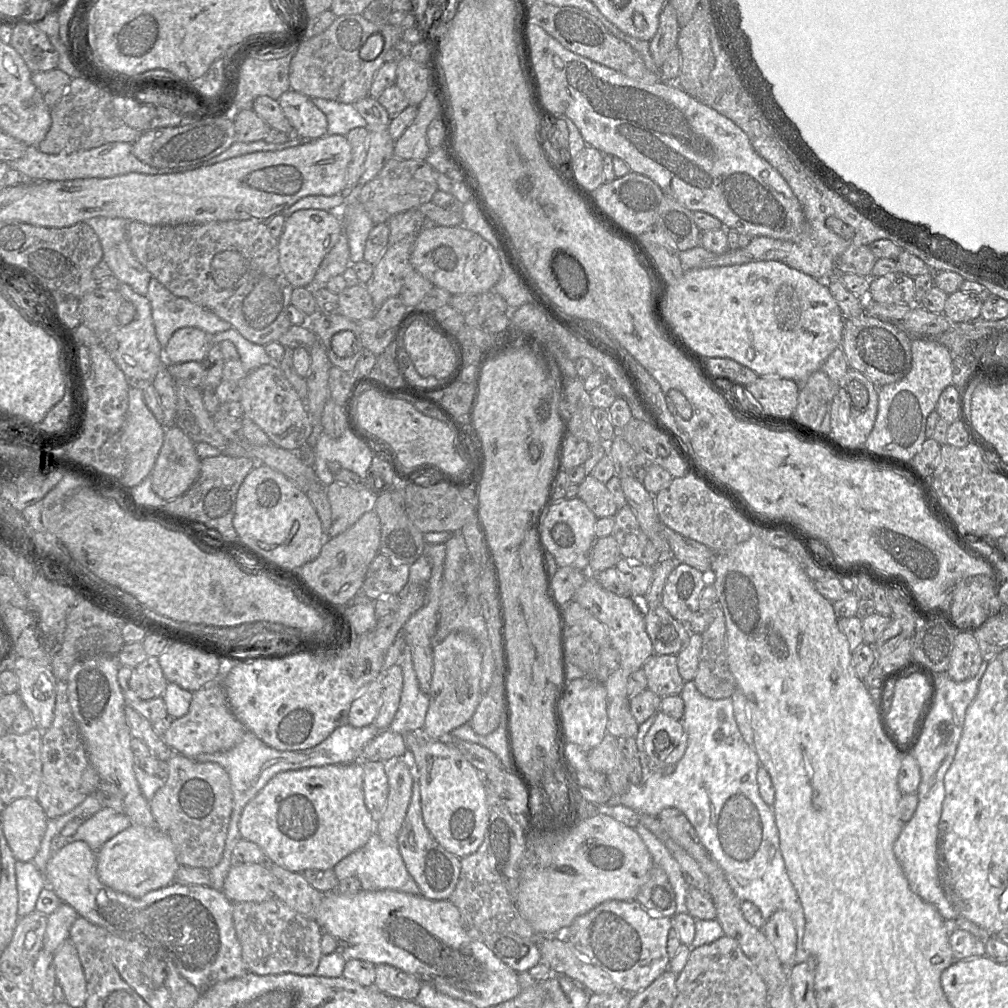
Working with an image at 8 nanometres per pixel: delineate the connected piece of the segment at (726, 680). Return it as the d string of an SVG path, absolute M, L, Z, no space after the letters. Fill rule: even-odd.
M718 603L707 611L712 611L713 622L701 634L702 648L693 682L708 698L728 698L732 696L736 682L727 662L724 615Z

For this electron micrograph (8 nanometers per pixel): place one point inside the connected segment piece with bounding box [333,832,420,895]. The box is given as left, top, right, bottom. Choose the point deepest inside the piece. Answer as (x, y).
(378, 866)

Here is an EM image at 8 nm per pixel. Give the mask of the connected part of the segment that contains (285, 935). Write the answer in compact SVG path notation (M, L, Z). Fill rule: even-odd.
M271 897L262 902L234 903L233 921L249 972L315 975L322 956L320 941L323 934L315 919L305 917L278 898Z

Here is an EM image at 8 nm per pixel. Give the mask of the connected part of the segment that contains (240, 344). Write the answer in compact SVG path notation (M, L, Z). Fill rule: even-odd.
M234 328L210 336L211 345L220 344L225 340L231 341L237 348L243 368L247 373L262 365L279 365L278 362L268 356L264 345L248 341Z

